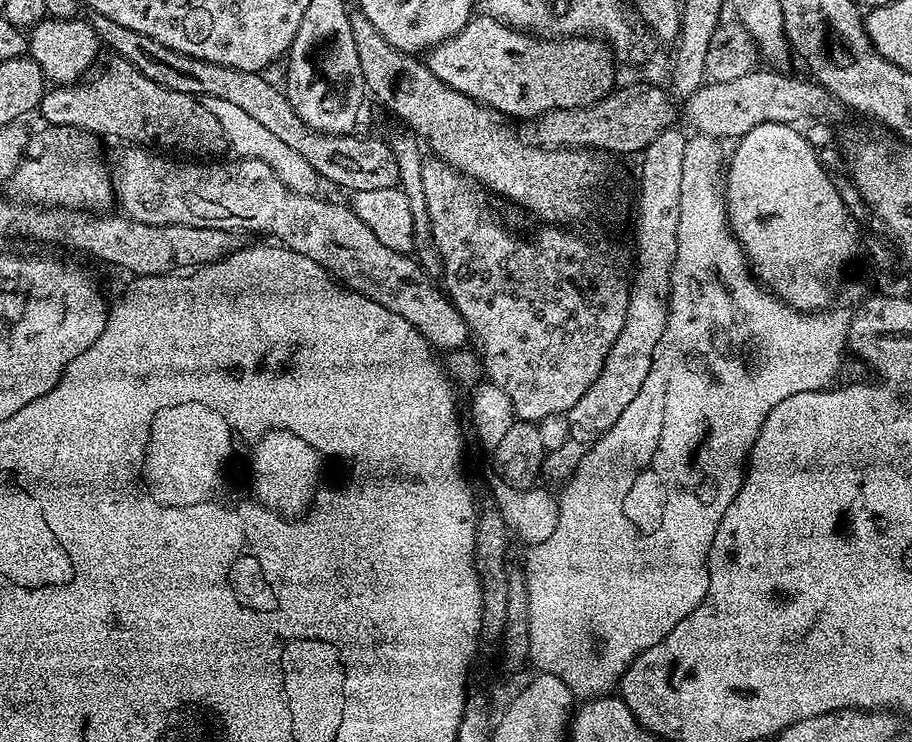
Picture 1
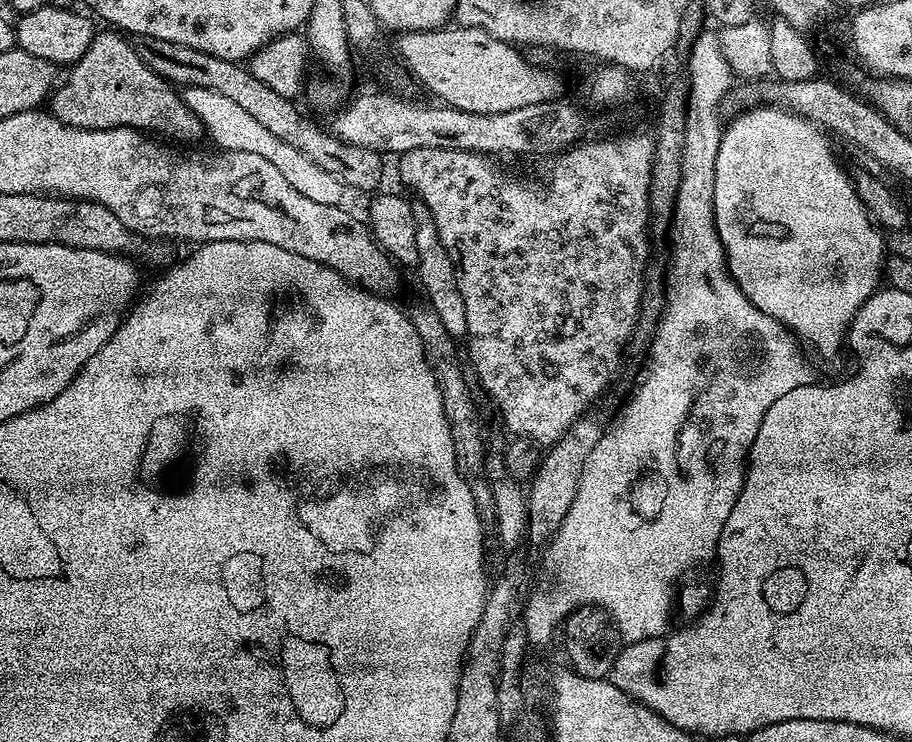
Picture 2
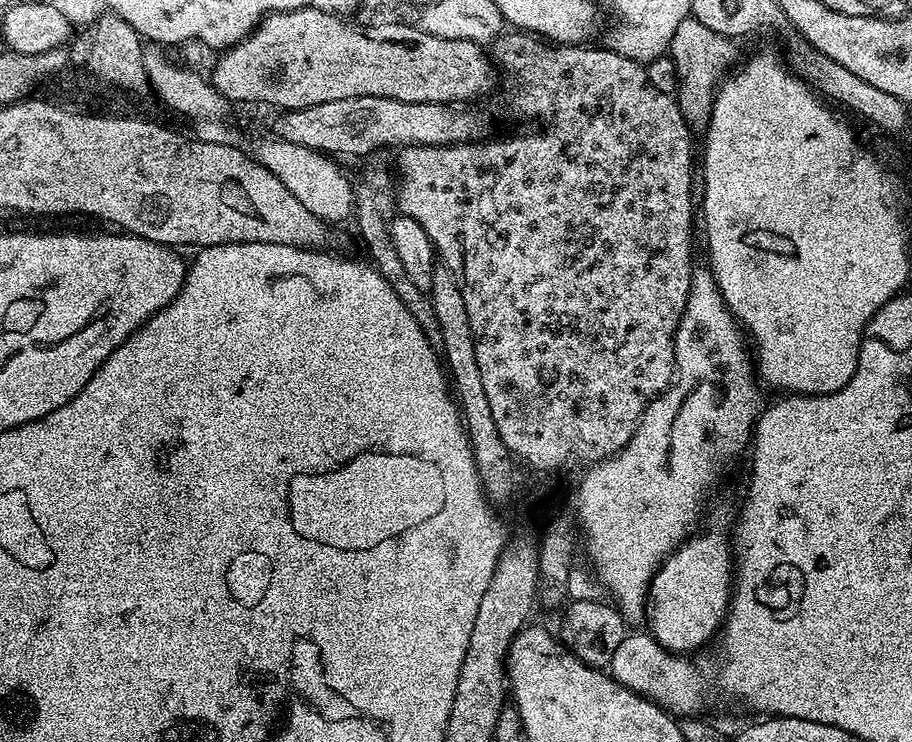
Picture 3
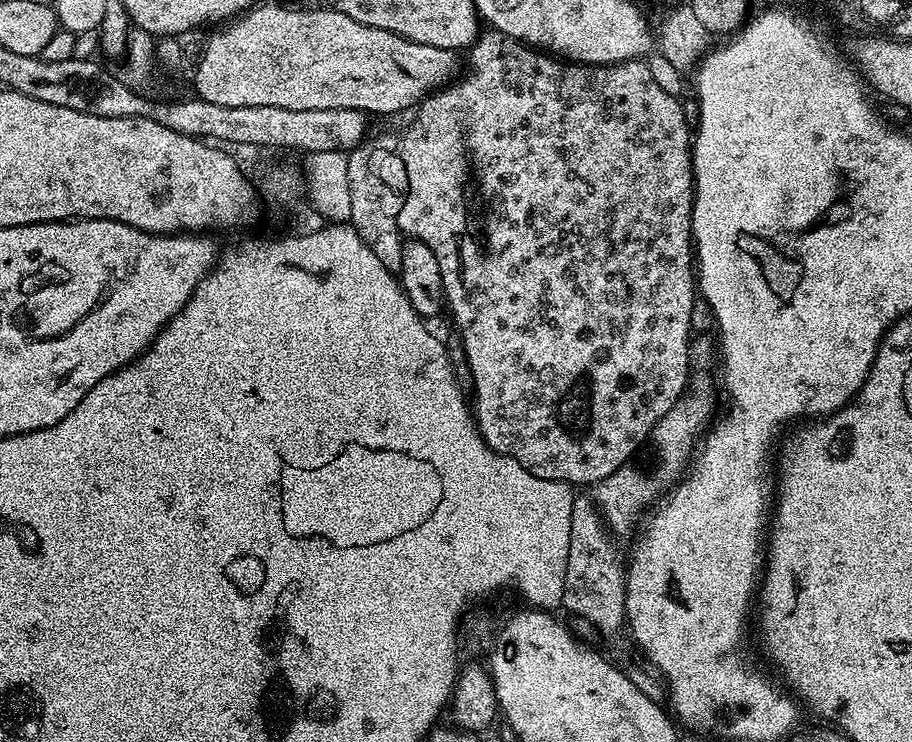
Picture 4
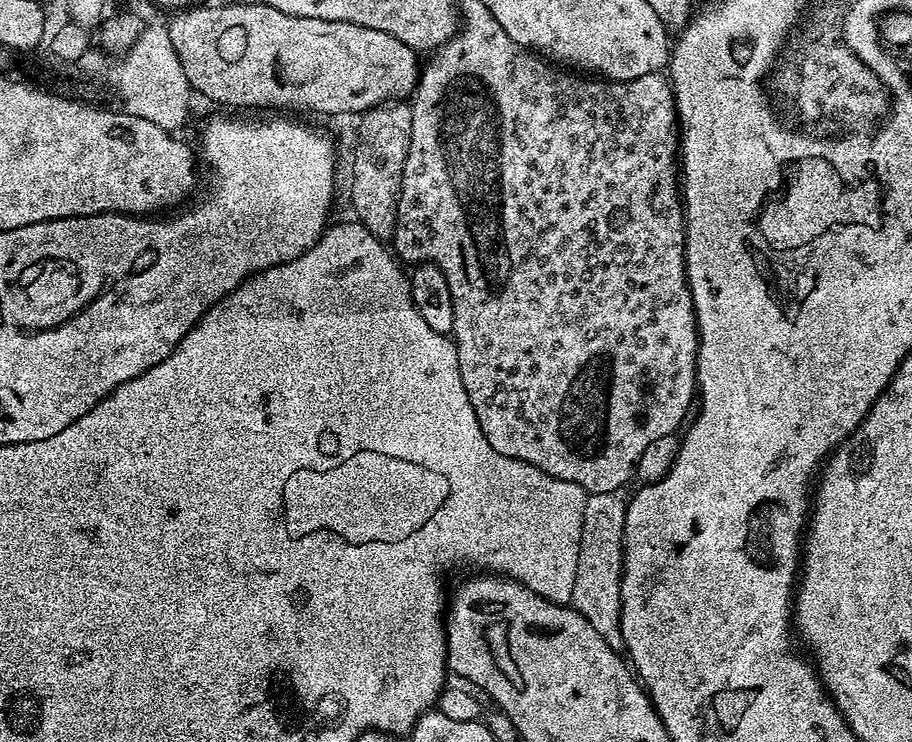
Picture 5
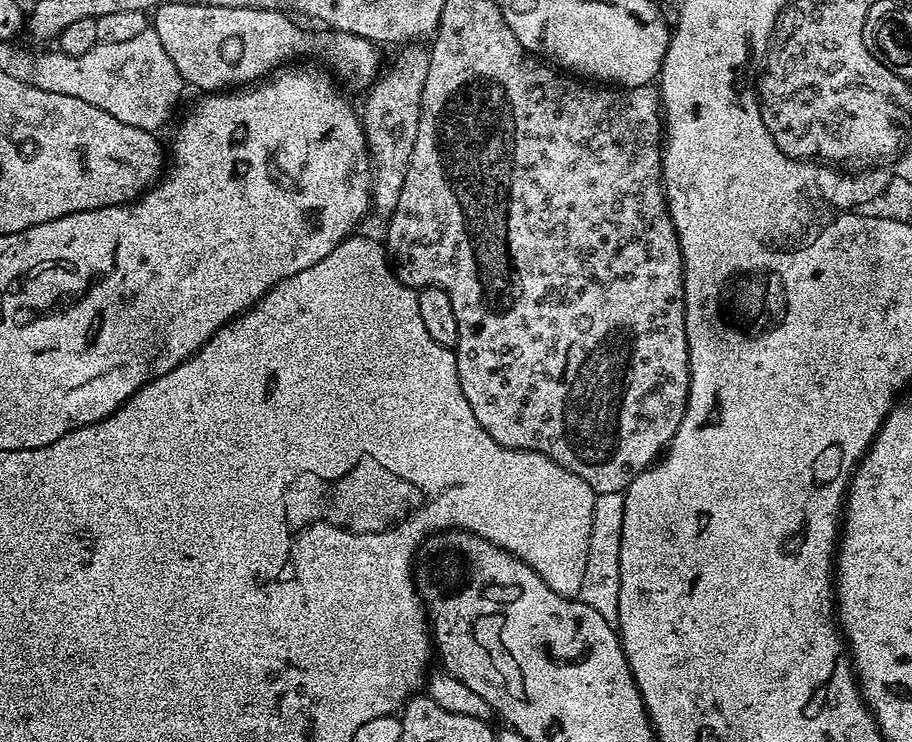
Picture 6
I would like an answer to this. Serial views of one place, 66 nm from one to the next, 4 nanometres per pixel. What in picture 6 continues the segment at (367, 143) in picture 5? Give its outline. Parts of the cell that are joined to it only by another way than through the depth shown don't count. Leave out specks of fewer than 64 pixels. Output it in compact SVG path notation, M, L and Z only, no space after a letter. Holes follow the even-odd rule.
M413 42L403 45L399 49L396 61L388 73L385 71L367 89L368 97L362 107L364 122L364 137L368 140L370 149L370 171L372 174L372 202L371 207L381 212L384 218L392 215L398 206L398 194L402 190L402 182L406 182L406 170L410 166L410 154L414 154L414 138L418 138L418 118L422 110L422 86L426 82L426 72L430 70L429 49L423 43Z

